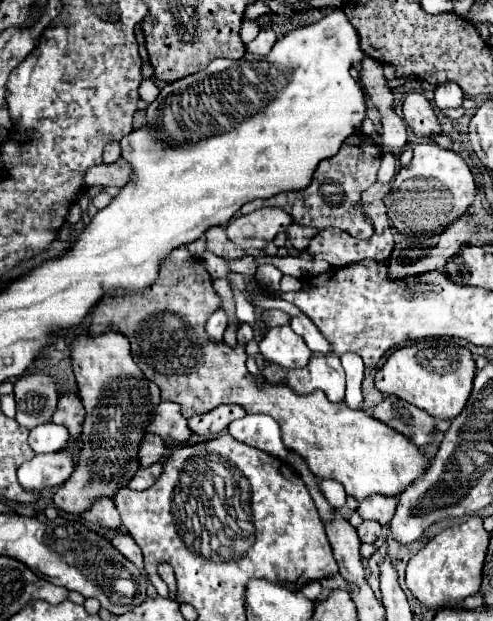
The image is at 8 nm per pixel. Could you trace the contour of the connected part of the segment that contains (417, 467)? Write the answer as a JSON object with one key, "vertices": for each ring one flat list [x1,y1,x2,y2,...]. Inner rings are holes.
{"vertices":[[163,260,159,268,159,276,151,288,145,292,119,292,101,298,99,306,93,308,91,336,105,332,109,326,115,326,123,336,127,336,131,344,131,356,135,364,141,368,145,378,155,382,161,390,161,398,175,402,181,406,181,414,191,418,195,414,207,414,223,404,239,404,247,414,267,414,277,420,281,426,283,444,295,454,303,456,315,476,321,480,337,480,345,486,345,492,355,500,363,500,369,494,387,494,399,496,415,478,419,478,427,468,427,458,417,452,411,440,405,440,403,434,397,434,365,410,353,410,347,404,333,404,321,390,309,394,297,394,287,384,277,382,271,384,267,380,259,382,253,378,245,366,247,354,243,346,231,348,225,342,213,342,205,332,205,322,209,316,221,306,219,296,211,286,211,276,203,270,199,262,185,260,175,268,171,260]]}

